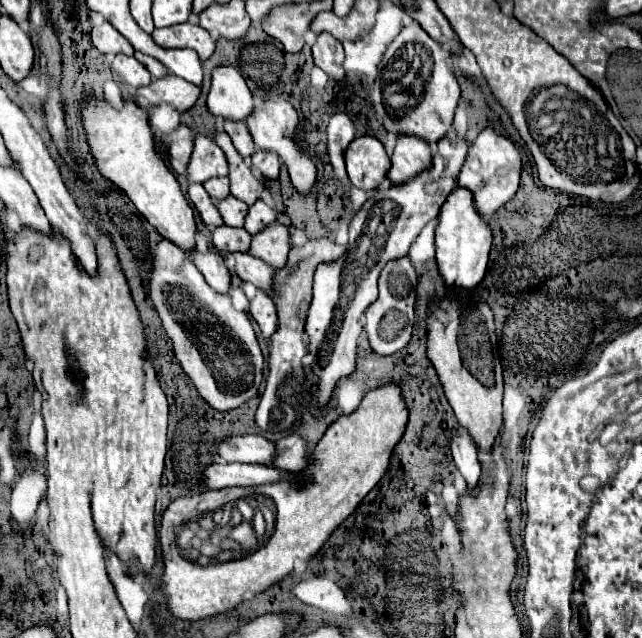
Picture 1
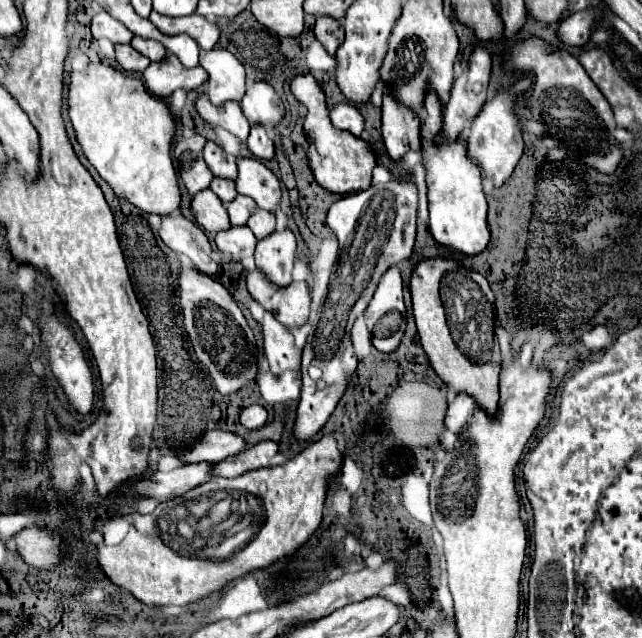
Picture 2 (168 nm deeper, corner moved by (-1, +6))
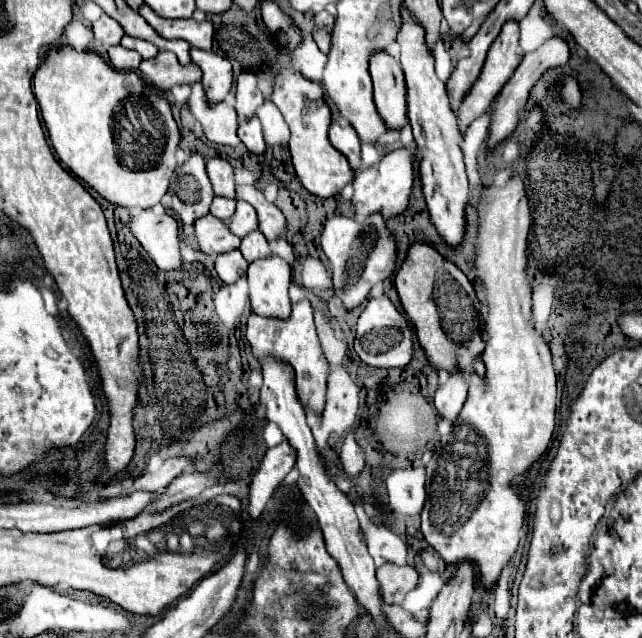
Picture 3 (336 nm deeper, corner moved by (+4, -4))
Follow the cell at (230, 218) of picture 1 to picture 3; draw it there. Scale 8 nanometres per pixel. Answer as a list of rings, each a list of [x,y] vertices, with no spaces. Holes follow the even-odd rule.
[[[237,201],[237,211],[229,221],[229,229],[243,239],[245,235],[249,235],[249,231],[255,231],[257,227],[259,227],[259,219],[255,209],[247,201]]]

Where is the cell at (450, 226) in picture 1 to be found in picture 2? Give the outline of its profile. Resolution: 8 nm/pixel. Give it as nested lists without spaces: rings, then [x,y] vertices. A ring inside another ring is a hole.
[[[432,91],[426,95],[424,109],[426,119],[422,121],[422,157],[430,201],[430,233],[440,245],[452,247],[464,255],[478,255],[490,243],[488,203],[482,191],[480,169],[466,157],[464,137],[458,137],[458,141],[450,145],[436,143],[436,135],[442,129],[442,105]]]

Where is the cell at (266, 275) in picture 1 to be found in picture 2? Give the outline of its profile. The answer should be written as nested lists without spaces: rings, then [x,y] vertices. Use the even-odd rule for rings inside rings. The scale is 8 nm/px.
[[[254,269],[246,273],[246,285],[250,295],[288,329],[308,323],[310,291],[304,281],[292,281],[288,287],[278,289],[278,285],[270,285],[270,281],[262,277],[260,269]]]

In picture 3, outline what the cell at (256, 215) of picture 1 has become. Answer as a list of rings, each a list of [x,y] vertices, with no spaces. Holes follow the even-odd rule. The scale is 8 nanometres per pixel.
[[[257,229],[257,231],[253,231],[253,233],[249,233],[243,241],[241,241],[241,253],[243,253],[243,257],[249,261],[249,263],[253,263],[253,261],[257,261],[257,259],[265,259],[265,257],[269,257],[271,255],[271,249],[269,249],[269,243],[267,243],[267,239],[265,239],[265,235]]]

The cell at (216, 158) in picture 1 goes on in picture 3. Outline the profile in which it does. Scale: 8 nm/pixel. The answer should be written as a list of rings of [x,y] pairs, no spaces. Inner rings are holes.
[[[209,159],[207,161],[207,175],[211,179],[213,191],[219,197],[235,199],[235,177],[233,177],[233,167],[225,159]]]

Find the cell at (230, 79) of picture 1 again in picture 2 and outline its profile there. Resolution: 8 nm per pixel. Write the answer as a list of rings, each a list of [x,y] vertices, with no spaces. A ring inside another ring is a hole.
[[[226,49],[200,53],[200,65],[208,71],[208,97],[214,105],[240,101],[246,93],[244,65]]]

